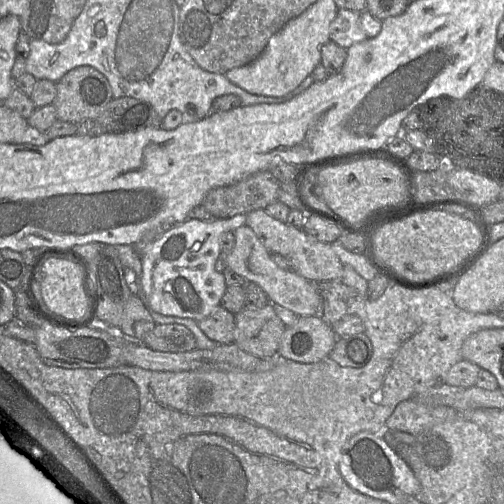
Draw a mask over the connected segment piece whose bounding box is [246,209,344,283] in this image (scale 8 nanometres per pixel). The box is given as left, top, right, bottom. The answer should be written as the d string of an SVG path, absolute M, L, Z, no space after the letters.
M256 209L247 214L248 225L271 253L277 253L291 261L291 270L313 283L342 280L343 264L331 244L318 241L303 228L297 228L270 216L265 209Z

